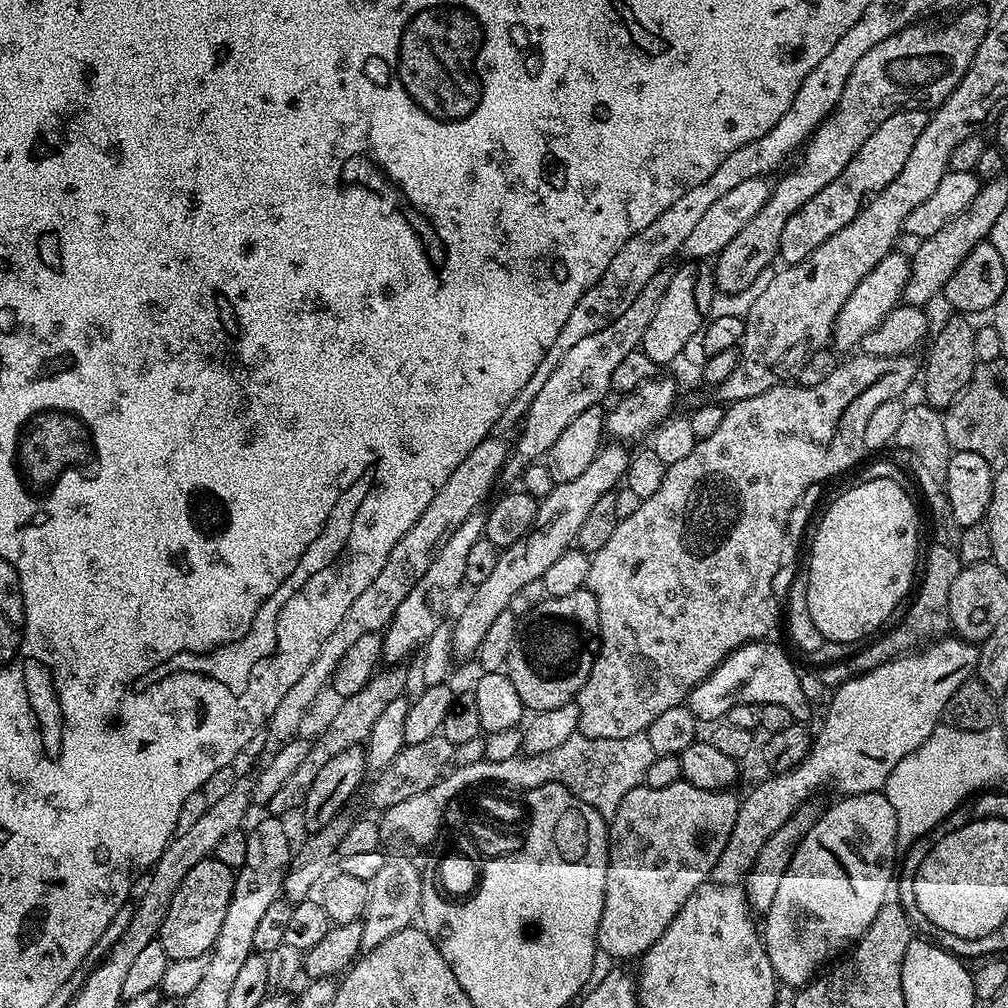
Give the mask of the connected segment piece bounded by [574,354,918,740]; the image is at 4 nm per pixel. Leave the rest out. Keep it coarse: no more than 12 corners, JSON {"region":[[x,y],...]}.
{"region":[[915,355],[722,426],[591,553],[579,735],[630,738],[776,624],[804,488]]}

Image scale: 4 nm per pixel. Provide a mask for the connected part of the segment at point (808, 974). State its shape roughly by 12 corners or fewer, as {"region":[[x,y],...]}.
{"region":[[880,792],[825,807],[762,920],[781,985],[855,945],[898,864]]}

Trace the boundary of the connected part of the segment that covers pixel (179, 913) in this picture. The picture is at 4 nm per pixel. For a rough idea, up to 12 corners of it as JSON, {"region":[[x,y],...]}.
{"region":[[215,858],[182,878],[158,937],[169,961],[207,957],[232,901]]}

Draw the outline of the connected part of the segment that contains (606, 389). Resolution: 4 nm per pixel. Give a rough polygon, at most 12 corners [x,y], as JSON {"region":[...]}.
{"region":[[661,266],[625,312],[554,366],[503,475],[523,473],[609,395],[641,347],[673,269]]}

